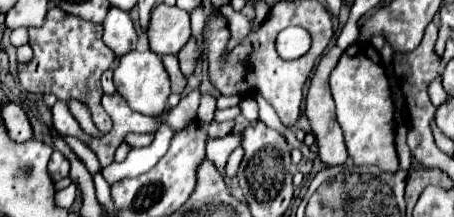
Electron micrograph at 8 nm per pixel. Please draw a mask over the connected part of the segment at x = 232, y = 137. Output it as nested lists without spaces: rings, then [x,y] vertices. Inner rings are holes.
[[[229,134],[229,136],[225,136],[225,138],[209,140],[209,142],[207,142],[207,158],[209,158],[209,160],[215,164],[215,168],[221,172],[221,176],[223,176],[227,188],[231,193],[231,181],[233,181],[233,179],[225,174],[225,164],[227,164],[229,154],[231,154],[237,146],[241,146],[241,138],[239,138],[239,134]]]

